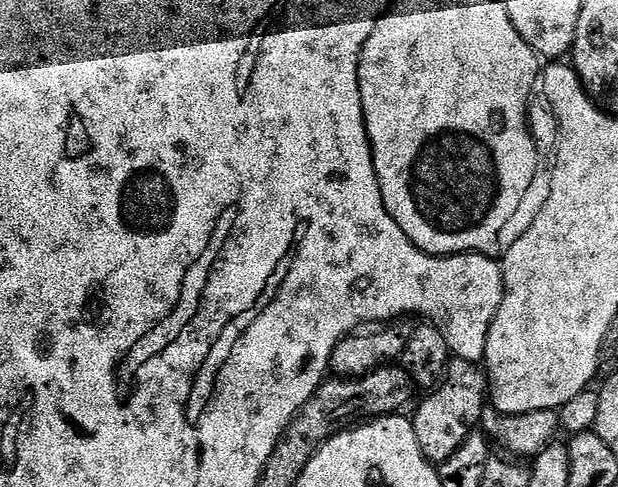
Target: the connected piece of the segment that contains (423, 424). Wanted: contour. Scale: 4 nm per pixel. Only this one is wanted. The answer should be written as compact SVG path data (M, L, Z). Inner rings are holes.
M450 360L448 370L440 385L428 390L411 420L417 446L426 461L440 467L449 461L465 440L481 424L481 412L487 406L487 377L482 366L475 361Z

